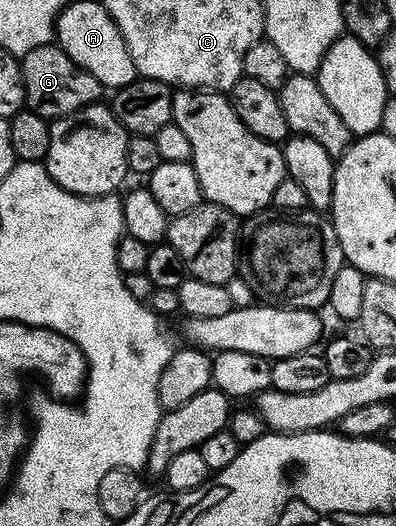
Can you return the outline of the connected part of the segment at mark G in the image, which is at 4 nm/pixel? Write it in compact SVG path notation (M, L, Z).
M59 44L39 46L20 58L20 71L24 85L24 105L30 112L49 120L70 116L87 106L97 105L106 94L106 88L86 68L74 64Z

